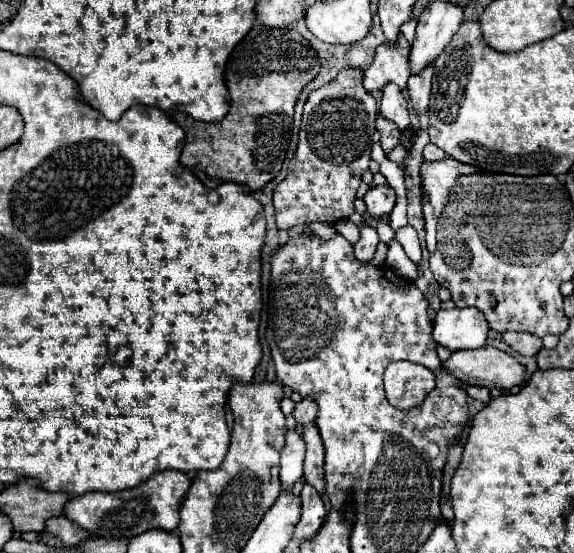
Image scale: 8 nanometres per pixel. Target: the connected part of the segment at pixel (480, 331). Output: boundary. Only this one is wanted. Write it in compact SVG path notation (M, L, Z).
M476 308L438 310L434 324L434 340L448 350L482 348L488 340L488 320Z

